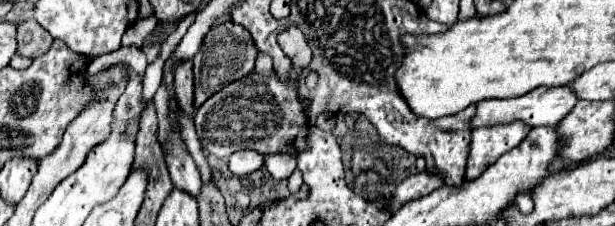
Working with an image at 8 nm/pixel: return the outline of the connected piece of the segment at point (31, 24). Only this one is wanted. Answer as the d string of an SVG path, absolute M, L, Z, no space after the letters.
M24 20L16 24L16 36L18 36L18 54L26 58L36 58L48 52L52 46L52 36L40 28L34 20Z

